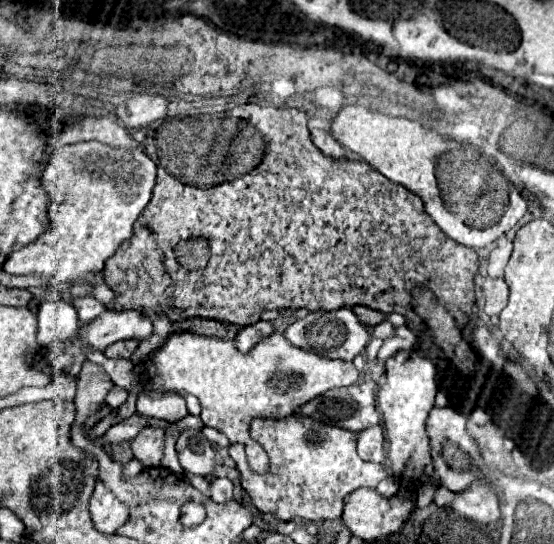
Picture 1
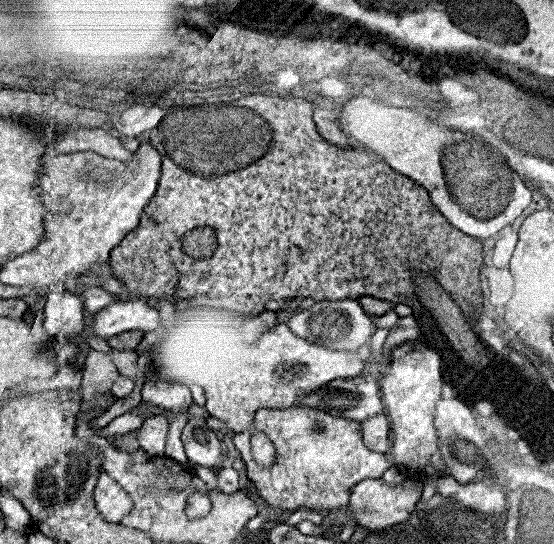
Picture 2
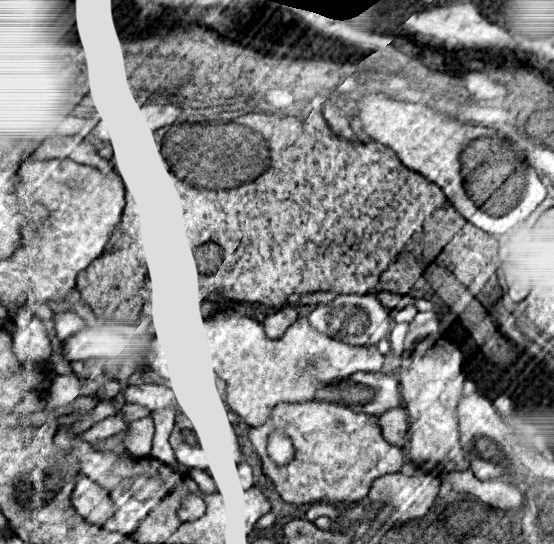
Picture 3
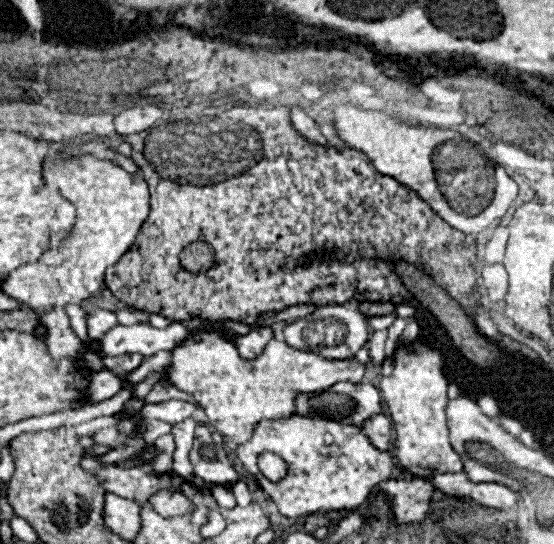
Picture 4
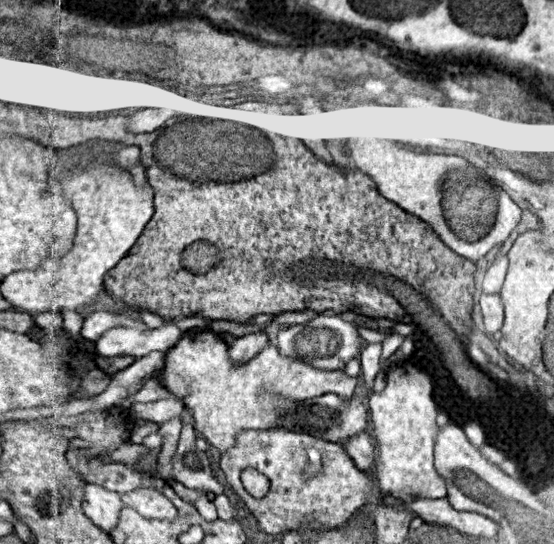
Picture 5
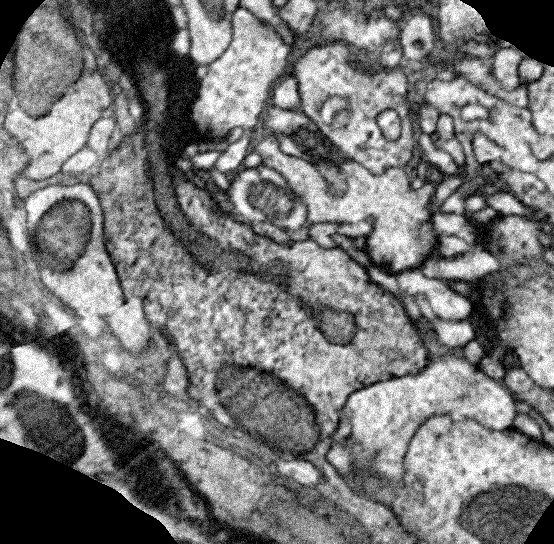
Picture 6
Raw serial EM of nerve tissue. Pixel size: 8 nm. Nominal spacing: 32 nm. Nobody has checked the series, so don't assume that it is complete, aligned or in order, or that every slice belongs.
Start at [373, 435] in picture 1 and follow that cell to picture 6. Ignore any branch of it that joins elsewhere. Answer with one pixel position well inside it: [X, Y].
[287, 94]

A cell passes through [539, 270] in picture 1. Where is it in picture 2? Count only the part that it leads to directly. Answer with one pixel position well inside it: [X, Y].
[546, 252]

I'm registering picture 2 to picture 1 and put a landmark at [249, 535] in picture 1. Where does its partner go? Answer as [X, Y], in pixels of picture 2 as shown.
[254, 525]

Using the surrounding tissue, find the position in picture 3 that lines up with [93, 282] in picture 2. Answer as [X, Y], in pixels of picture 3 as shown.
[61, 308]

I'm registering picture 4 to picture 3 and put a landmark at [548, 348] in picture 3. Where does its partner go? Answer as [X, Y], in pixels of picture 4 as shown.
[527, 345]

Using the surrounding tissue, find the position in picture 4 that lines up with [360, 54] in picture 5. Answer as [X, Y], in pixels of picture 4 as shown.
[343, 56]

